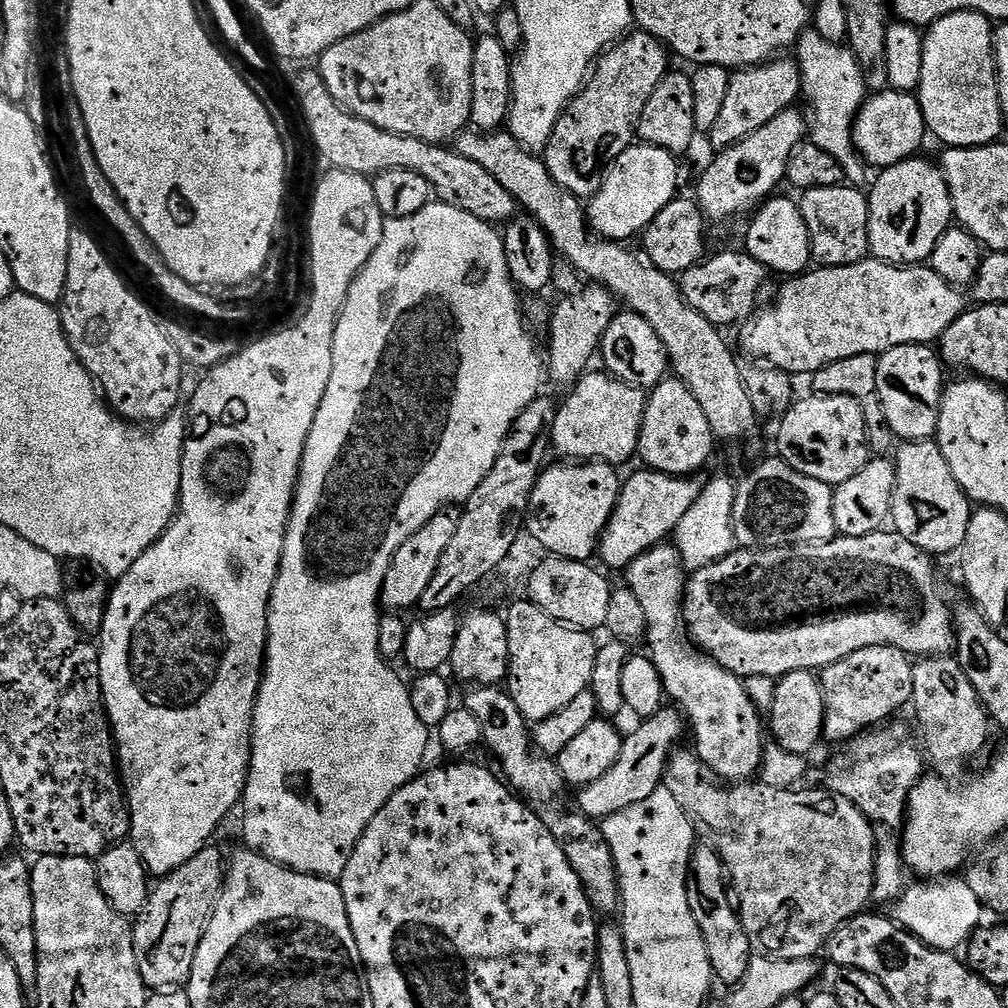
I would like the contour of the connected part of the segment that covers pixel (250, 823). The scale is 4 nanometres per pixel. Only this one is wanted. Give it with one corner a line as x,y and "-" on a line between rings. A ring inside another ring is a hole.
443,202
428,204
422,210
418,210
418,214
414,214
410,218
385,219
382,242
378,242
378,250
374,250
374,254
366,262
366,266
356,276
355,282
350,286
348,297
344,303
344,309
338,318
338,326
334,330
330,382
326,386
326,394
322,398
320,409
314,418
314,426
310,430
308,441
304,447
304,457
300,463
300,481
296,484
296,497
292,499
292,513
288,519
288,529
284,535
282,562
278,570
278,578
274,582
272,597
268,603
268,655
264,657
260,692
256,696
256,705
252,715
252,761
250,762
248,781
244,787
244,798
242,801
242,809
244,808
244,840
248,843
245,845
251,851
263,854
267,860
272,860
275,864
281,864
283,868
292,868
295,872
305,872
308,876
339,878
346,870
346,862
350,862
350,854
354,854
354,850
358,846
366,826
370,826
374,814
378,814
378,810
382,810
382,806
386,806
386,802
390,802
390,798
394,798
394,794
398,790
402,790
402,786
410,783
415,776
419,776
425,767
424,755
428,752
429,725
422,718
418,718
418,714
414,712
414,708
411,705
409,685
406,683
406,680
404,682
403,678
392,669
395,667
385,660
384,655
378,650
378,626
380,625
382,615
380,591
382,590
382,582
386,578
386,570
390,566
398,546
402,546
402,542
406,542
414,533
422,530
422,526
426,526
426,522
430,522
430,518
434,518
434,514
438,514
449,506
463,505
474,494
474,490
478,490
478,486
482,486
482,478
486,478
486,474
490,474
494,462
502,450
504,439
508,437
508,432
512,429
512,424
518,418
518,414
522,414
522,410
526,410
526,406
530,406
530,402
534,397
541,395
542,392
542,388
540,388
542,356
541,353
540,356
536,353
536,344
532,341
532,336
528,333
527,326
524,325
524,312
520,309
519,298
516,297
518,289
512,283
512,275
508,273
504,241
501,233
496,231
497,229
489,224
488,221
474,218
474,214
466,214
466,210
458,210
454,206

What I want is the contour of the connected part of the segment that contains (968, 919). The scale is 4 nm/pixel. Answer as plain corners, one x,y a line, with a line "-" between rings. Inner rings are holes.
956,874
916,883
920,884
907,887
891,905
891,919
917,936
926,946
937,948
940,952
955,953
963,949
971,940
973,932
981,927
980,915
986,912
974,890
970,890
968,883

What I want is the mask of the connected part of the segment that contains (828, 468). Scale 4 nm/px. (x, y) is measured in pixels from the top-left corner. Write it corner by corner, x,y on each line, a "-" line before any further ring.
808,394
805,400
797,399
792,407
779,417
780,433
776,436
776,448
779,459
785,460
798,474
806,474
806,478
814,478
818,482
835,486
854,478
862,466
870,459
868,447
868,427
862,414
862,406
854,398
846,394

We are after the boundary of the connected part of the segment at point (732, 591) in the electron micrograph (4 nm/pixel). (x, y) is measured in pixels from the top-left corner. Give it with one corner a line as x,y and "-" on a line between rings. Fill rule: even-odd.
895,530
871,532
865,536
837,535
833,539
822,540
819,544
794,544
786,548
740,548
720,561
714,561
712,565
691,573
684,589
682,623
692,643
705,656
712,657
718,662
718,666
730,670
735,676
741,678
754,674
766,674
771,680
779,681
781,676
791,672
823,670
858,650
887,644
916,658
947,656
956,647
954,608
951,603
948,605
948,600
940,589
940,580
936,577
936,568
932,563
934,560
929,553
921,552
918,546
914,546
914,542
902,538
902,534
898,534

